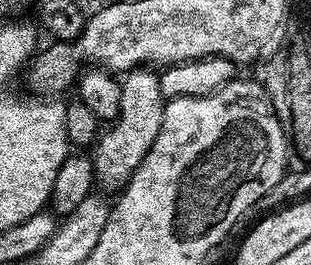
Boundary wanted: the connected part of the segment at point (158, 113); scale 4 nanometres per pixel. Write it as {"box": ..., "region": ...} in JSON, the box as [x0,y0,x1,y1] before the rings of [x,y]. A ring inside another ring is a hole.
{"box":[92,68,166,192],"region":[[[137,68],[127,71],[119,79],[120,112],[109,125],[113,126],[99,135],[94,146],[96,154],[94,153],[92,158],[94,182],[101,191],[119,192],[125,189],[132,179],[133,172],[144,158],[144,153],[148,151],[150,144],[154,144],[154,136],[158,136],[158,128],[162,124],[164,115],[166,94],[162,89],[161,79],[160,82],[156,79],[155,72],[157,73],[152,68]]]}

